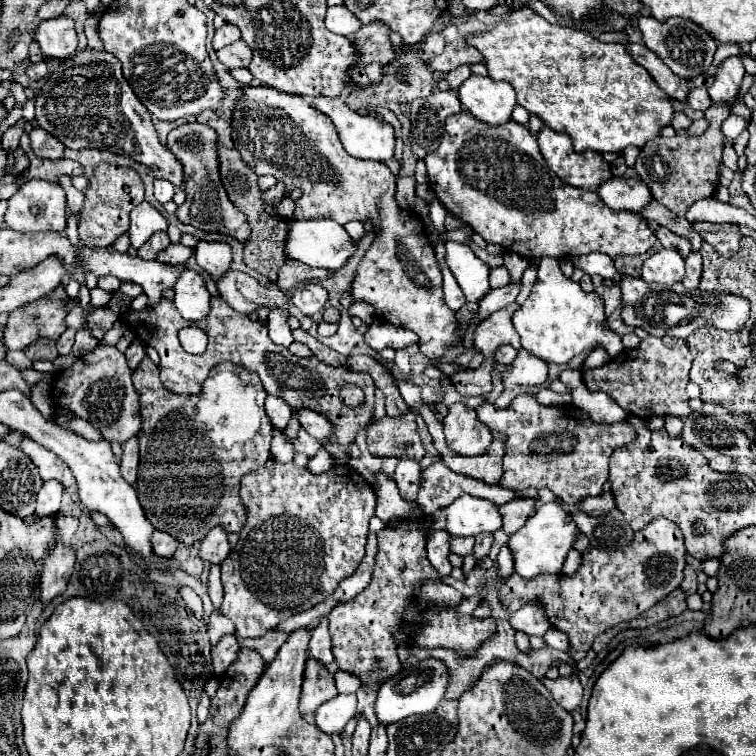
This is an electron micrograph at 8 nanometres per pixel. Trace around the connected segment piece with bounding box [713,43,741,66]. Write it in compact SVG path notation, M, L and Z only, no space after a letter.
M725 43L725 44L720 44L714 54L713 58L713 64L715 66L720 65L724 59L731 57L731 56L736 56L739 55L741 52L741 48L737 44L732 44L732 43Z

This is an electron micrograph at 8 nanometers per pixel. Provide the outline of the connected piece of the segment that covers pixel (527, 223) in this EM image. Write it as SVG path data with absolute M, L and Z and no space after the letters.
M470 113L450 115L440 147L426 155L424 163L428 167L432 191L454 217L468 223L486 243L502 245L506 251L518 253L530 261L544 257L578 257L584 255L584 251L600 251L614 259L618 255L646 253L656 245L654 231L640 213L614 213L614 209L602 205L594 191L574 189L558 179L540 155L536 137L516 121L508 121L506 125L486 125L484 121L470 117Z

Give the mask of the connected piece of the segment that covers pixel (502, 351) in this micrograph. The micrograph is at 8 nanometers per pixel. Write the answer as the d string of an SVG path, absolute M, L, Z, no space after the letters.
M502 345L502 347L498 347L498 351L496 351L496 359L500 361L500 363L512 363L514 359L516 359L516 355L518 355L518 349L514 349L512 345Z

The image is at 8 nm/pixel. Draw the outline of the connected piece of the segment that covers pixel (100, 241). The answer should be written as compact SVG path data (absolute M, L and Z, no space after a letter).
M100 163L90 177L90 189L86 191L84 209L78 221L80 241L90 247L108 247L130 227L130 211L144 201L144 183L140 175L130 167L120 167L112 163Z

